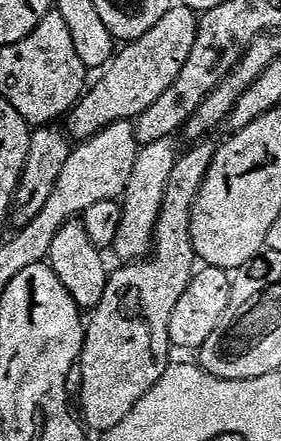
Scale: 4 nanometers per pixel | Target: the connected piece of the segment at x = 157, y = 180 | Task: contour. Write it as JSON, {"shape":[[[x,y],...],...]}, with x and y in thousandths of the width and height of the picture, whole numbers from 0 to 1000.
{"shape":[[[612,306],[548,317],[520,331],[498,331],[484,342],[477,390],[463,395],[463,408],[434,442],[427,469],[434,472],[434,499],[420,506],[420,528],[391,560],[427,583],[441,599],[480,594],[527,583],[555,535],[555,503],[569,494],[573,463],[584,454],[591,410],[605,404],[605,390],[626,370],[633,347],[644,342],[637,311]]]}

